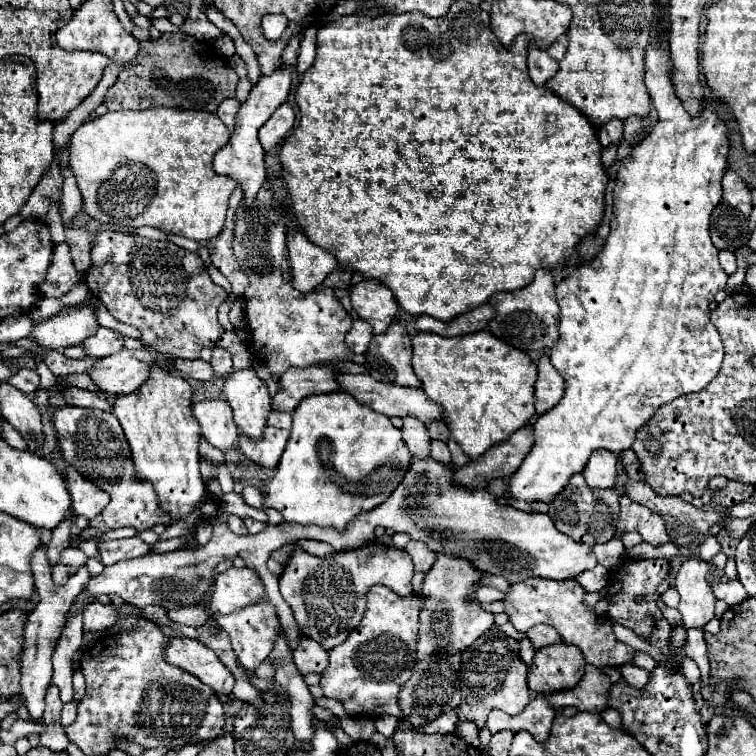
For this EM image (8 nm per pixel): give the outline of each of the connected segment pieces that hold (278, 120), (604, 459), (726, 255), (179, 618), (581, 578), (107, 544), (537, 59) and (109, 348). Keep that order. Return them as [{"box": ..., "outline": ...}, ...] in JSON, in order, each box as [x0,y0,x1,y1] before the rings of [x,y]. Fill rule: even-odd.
[{"box":[258,103,296,153],"outline":[[[282,103],[272,113],[272,117],[258,131],[260,143],[266,149],[266,153],[270,153],[270,149],[274,149],[290,133],[290,129],[294,127],[294,121],[296,121],[296,115],[294,115],[294,109],[290,107],[290,103]]]},{"box":[582,449,618,489],"outline":[[[596,449],[582,475],[586,479],[586,483],[590,487],[600,487],[600,489],[606,489],[606,487],[614,487],[616,483],[616,471],[618,471],[618,465],[616,465],[616,455],[606,451],[606,449]]]},{"box":[720,249,736,275],"outline":[[[720,249],[720,265],[730,275],[736,271],[736,257],[734,257],[734,253],[730,249]]]},{"box":[166,607,206,627],"outline":[[[176,607],[176,609],[166,609],[166,615],[168,619],[176,621],[176,623],[184,623],[184,625],[190,625],[190,627],[196,627],[200,625],[200,621],[206,621],[206,615],[202,609],[194,609],[194,607]]]},{"box":[574,565,608,593],"outline":[[[596,565],[590,571],[578,573],[574,579],[580,583],[580,587],[586,593],[600,593],[604,589],[604,585],[608,583],[608,569],[602,567],[602,565]]]},{"box":[98,537,150,565],"outline":[[[130,537],[130,539],[118,539],[118,541],[104,541],[98,543],[100,557],[104,565],[114,565],[118,561],[126,559],[136,559],[148,553],[150,545],[146,545],[140,537]]]},{"box":[528,43,558,85],"outline":[[[530,43],[528,71],[536,85],[544,85],[550,77],[554,77],[558,73],[558,61],[554,61],[546,51],[538,49],[536,43]]]},{"box":[82,327,124,357],"outline":[[[100,327],[96,331],[96,335],[88,337],[88,341],[84,341],[82,345],[86,347],[86,353],[90,357],[108,357],[124,347],[124,337],[118,331]]]}]

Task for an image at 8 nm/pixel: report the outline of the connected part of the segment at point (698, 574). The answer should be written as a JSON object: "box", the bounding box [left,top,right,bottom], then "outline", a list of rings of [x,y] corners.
{"box":[674,559,716,627],"outline":[[[686,559],[678,569],[674,587],[680,593],[678,611],[682,613],[682,625],[690,627],[704,627],[714,617],[716,597],[706,581],[710,563],[702,559]]]}

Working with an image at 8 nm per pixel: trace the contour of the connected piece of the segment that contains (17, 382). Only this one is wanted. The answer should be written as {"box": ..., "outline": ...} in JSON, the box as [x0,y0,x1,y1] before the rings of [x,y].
{"box":[8,369,40,395],"outline":[[[18,369],[10,379],[8,379],[10,385],[14,385],[16,389],[20,389],[22,393],[30,395],[30,393],[36,393],[40,389],[40,377],[34,369]]]}

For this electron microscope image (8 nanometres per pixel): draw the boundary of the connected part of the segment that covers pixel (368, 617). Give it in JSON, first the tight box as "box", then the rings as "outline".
{"box":[320,585,424,719],"outline":[[[374,585],[368,591],[368,605],[360,625],[342,645],[328,651],[330,665],[320,679],[324,695],[340,701],[350,717],[394,715],[402,719],[402,709],[396,705],[396,699],[416,665],[420,609],[424,609],[424,601],[418,595],[400,597],[384,585]]]}

